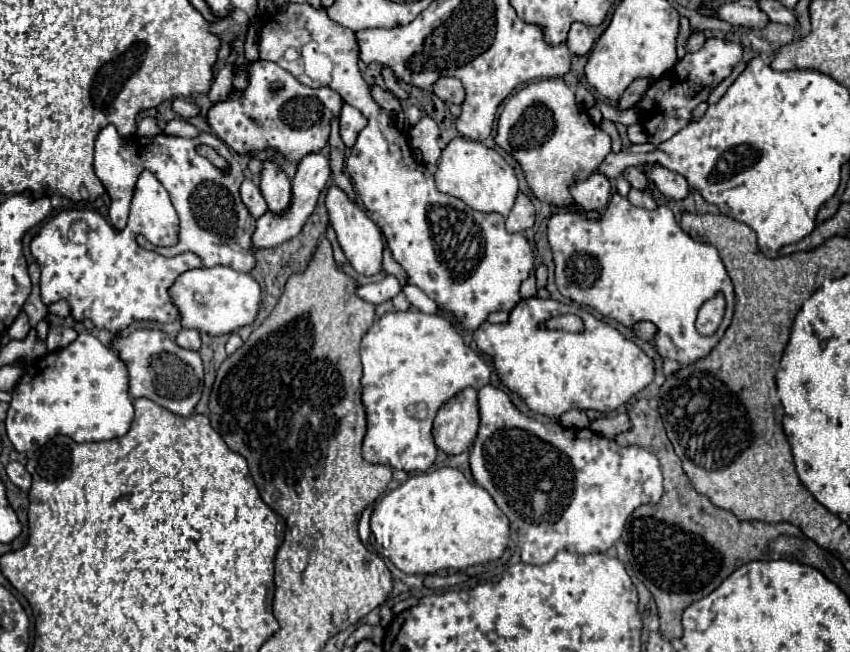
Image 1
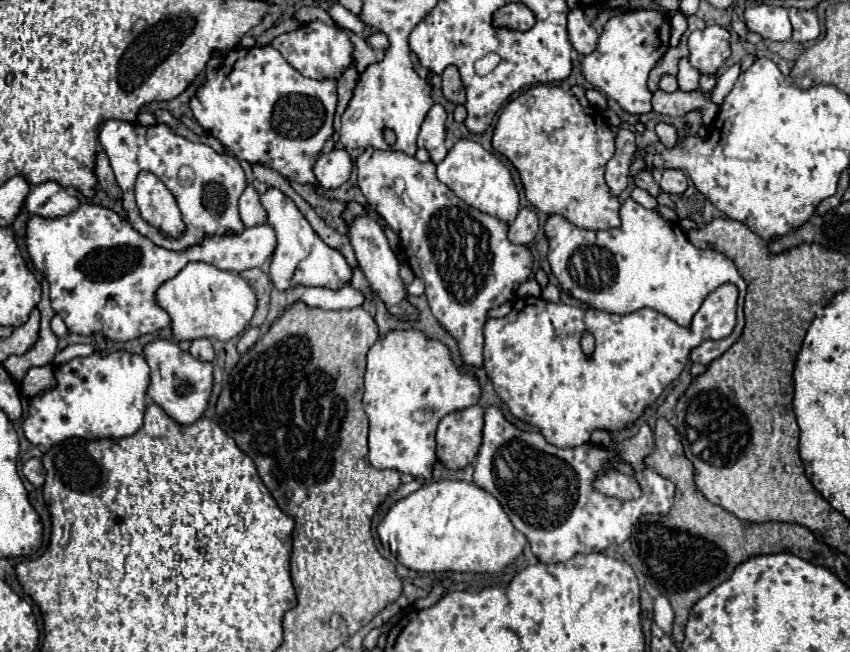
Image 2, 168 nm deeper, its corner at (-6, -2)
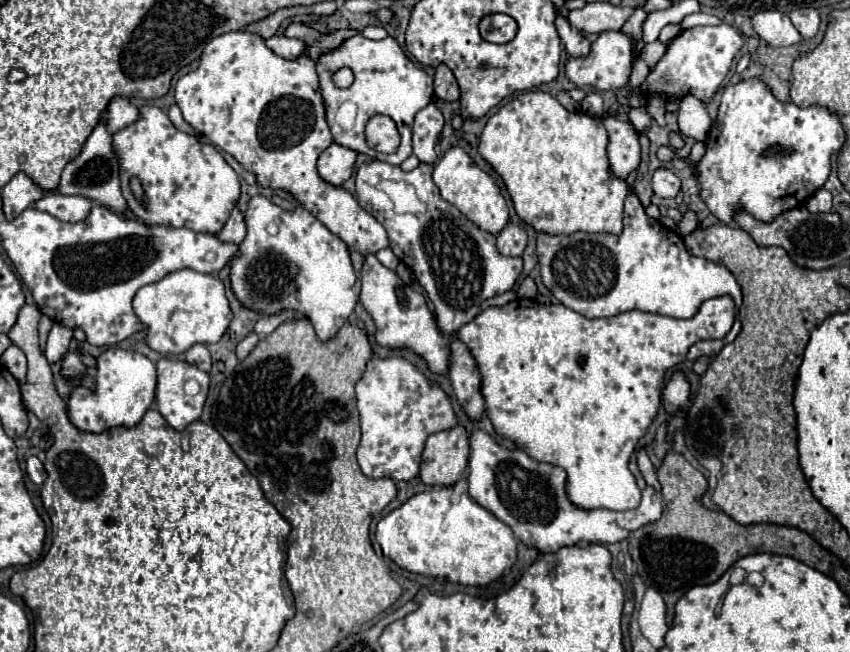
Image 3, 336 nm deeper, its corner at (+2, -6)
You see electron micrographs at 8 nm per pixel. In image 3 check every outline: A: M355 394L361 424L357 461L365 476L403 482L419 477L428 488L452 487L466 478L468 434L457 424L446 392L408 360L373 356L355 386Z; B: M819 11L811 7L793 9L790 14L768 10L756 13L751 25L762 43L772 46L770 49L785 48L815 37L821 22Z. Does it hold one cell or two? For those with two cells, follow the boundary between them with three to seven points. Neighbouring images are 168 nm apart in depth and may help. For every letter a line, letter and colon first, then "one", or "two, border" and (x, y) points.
A: two, border (457, 424), (450, 428), (436, 431), (425, 441), (420, 457), (419, 476)
B: two, border (789, 14), (791, 23), (803, 41)

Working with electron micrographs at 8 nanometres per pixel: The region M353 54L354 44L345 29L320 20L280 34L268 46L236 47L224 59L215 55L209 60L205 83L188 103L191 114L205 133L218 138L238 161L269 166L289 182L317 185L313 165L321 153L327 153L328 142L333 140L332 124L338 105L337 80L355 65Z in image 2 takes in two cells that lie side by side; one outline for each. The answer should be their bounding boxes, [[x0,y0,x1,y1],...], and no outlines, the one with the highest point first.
[[271,20,355,80],[188,45,338,185]]

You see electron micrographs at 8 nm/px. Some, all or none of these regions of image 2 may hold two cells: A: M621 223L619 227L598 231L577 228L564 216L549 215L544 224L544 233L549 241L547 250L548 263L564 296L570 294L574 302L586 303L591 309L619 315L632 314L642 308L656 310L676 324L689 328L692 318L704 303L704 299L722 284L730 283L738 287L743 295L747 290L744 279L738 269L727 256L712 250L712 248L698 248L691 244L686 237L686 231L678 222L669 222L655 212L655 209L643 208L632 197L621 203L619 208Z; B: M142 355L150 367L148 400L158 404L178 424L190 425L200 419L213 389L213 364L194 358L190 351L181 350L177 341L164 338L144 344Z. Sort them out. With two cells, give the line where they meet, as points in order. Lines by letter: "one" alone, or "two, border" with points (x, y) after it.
A: one
B: one

